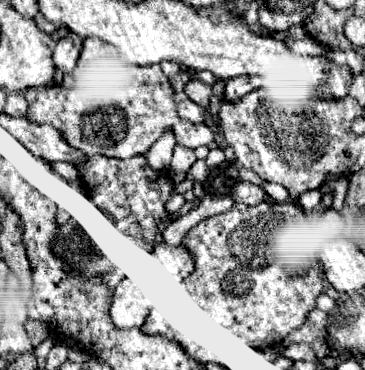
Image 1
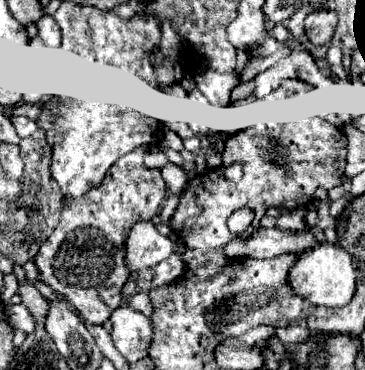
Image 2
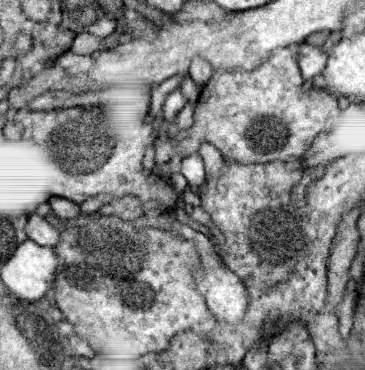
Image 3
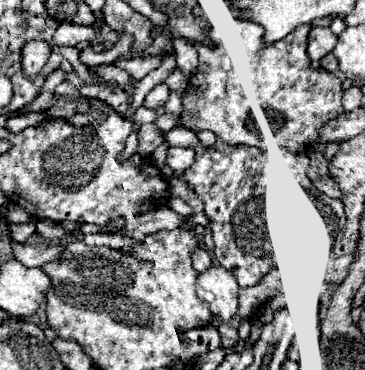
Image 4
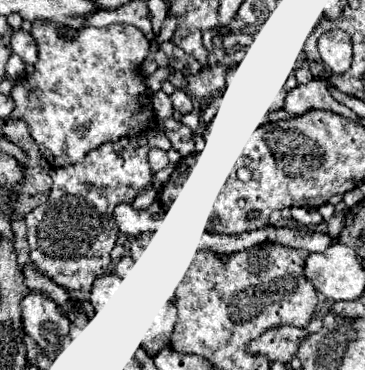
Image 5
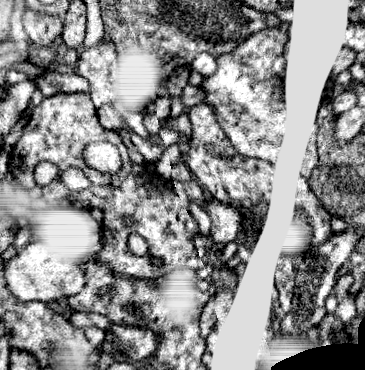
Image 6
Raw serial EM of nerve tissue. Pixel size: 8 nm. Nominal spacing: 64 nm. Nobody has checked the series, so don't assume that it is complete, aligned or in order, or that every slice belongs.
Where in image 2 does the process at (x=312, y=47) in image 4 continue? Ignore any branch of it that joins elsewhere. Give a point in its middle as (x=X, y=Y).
(x=48, y=32)

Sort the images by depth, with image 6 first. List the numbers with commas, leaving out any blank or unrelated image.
6, 2, 5, 4, 3, 1

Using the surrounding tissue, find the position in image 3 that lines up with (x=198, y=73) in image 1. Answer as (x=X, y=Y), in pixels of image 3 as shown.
(x=174, y=81)

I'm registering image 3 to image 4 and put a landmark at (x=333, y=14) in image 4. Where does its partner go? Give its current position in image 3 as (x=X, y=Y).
(x=326, y=31)

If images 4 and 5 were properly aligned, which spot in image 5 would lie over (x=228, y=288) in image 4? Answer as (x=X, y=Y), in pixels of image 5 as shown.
(x=103, y=288)

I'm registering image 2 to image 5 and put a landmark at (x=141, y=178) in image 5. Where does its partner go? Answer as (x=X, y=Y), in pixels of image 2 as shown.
(x=157, y=201)

